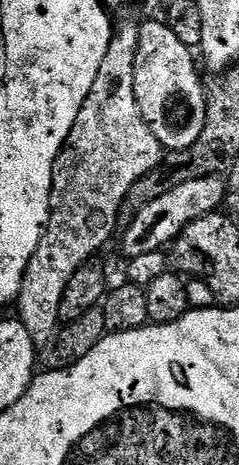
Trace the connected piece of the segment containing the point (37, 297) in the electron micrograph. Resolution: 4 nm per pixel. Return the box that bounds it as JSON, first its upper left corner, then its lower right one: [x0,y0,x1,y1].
[16,24,164,348]

